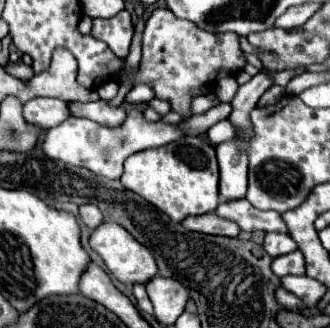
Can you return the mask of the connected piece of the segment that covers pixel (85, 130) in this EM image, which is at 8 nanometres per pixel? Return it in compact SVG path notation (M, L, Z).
M134 107L120 129L104 129L102 125L96 125L94 121L88 121L88 119L66 119L64 123L46 131L42 149L52 159L58 159L76 167L86 167L92 173L106 179L118 179L122 175L122 163L126 157L130 157L132 153L144 151L148 147L162 147L164 143L170 143L180 137L182 133L174 125L166 125L162 121L148 123L144 121L142 111Z

